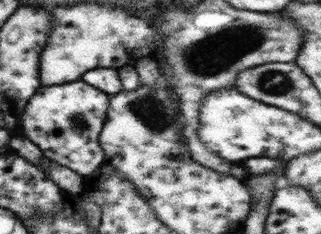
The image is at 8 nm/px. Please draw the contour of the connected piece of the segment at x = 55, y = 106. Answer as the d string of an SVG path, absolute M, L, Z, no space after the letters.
M82 80L50 88L42 86L25 106L21 135L33 141L49 161L89 178L105 159L99 134L106 122L108 106L108 96Z

